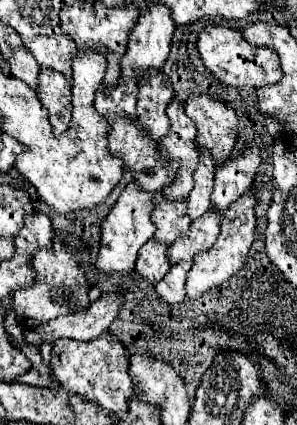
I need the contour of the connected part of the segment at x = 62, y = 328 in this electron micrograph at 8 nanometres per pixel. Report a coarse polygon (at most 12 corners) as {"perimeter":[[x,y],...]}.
{"perimeter":[[110,293],[88,309],[56,317],[24,331],[24,341],[40,347],[60,337],[92,341],[120,309]]}

